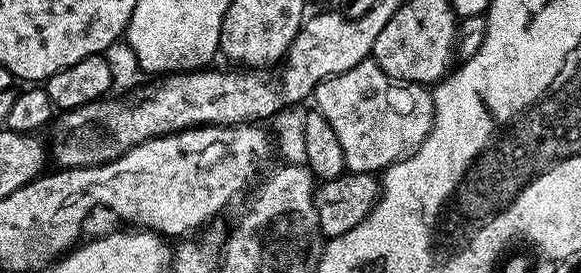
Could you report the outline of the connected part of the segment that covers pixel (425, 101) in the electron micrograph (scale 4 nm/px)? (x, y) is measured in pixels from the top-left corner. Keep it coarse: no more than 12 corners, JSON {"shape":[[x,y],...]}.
{"shape":[[368,60],[313,106],[347,170],[414,154],[435,123],[426,85]]}

